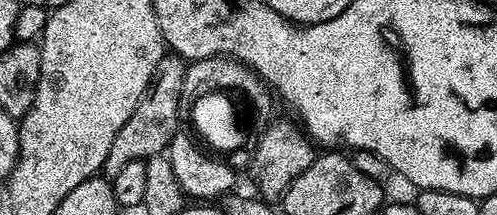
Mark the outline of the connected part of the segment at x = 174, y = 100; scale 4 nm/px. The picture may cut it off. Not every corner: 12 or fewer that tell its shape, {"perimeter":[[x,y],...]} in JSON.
{"perimeter":[[166,54],[103,173],[163,153],[178,133],[185,61]]}

